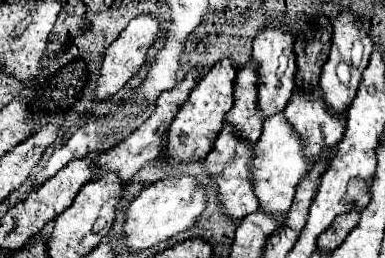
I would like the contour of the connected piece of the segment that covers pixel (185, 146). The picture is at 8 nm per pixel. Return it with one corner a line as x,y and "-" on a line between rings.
223,59
199,81
199,85
191,91
189,99
169,125
169,151
165,153
163,159
173,159
175,163
187,163
187,161
201,161
207,157
223,127
225,111
231,109
235,75
237,71
231,65
231,61

